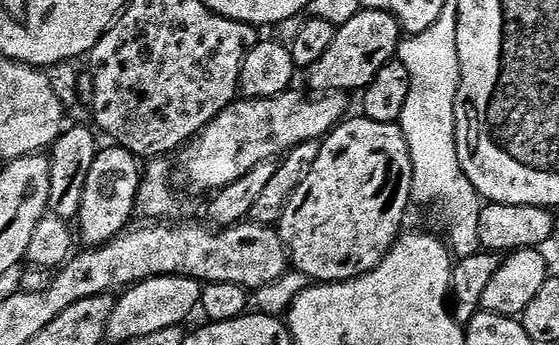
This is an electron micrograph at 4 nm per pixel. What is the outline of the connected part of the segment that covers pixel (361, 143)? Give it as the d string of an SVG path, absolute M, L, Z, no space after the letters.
M366 116L358 117L348 117L340 122L326 138L322 139L319 155L317 156L317 164L313 164L309 176L305 176L305 180L300 182L299 187L295 189L289 204L285 208L285 212L281 216L281 220L277 224L279 235L283 237L283 243L287 246L290 265L298 273L319 284L348 282L354 278L365 276L373 268L377 268L381 264L383 257L399 241L401 231L404 229L404 227L402 228L403 221L407 218L407 206L410 207L412 205L411 186L414 183L414 166L411 163L410 148L407 138L403 134L402 127L394 122L378 122L377 120L369 120Z

